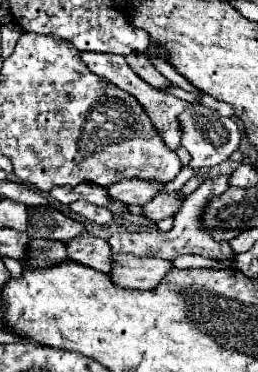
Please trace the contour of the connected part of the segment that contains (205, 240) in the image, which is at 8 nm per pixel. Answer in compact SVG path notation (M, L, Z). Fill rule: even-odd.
M218 175L218 177L208 179L204 185L200 185L194 193L190 193L186 197L186 203L182 203L182 211L176 215L174 227L170 231L166 231L166 233L162 233L162 231L116 233L108 239L112 253L116 253L116 255L118 253L134 253L134 255L142 255L142 257L160 257L160 259L174 259L178 255L202 255L202 257L210 257L210 259L218 259L218 261L234 257L236 253L232 251L232 247L226 241L216 241L210 235L210 231L204 229L204 223L202 223L202 215L204 215L206 205L210 203L210 199L220 197L228 187L230 187L228 175Z

